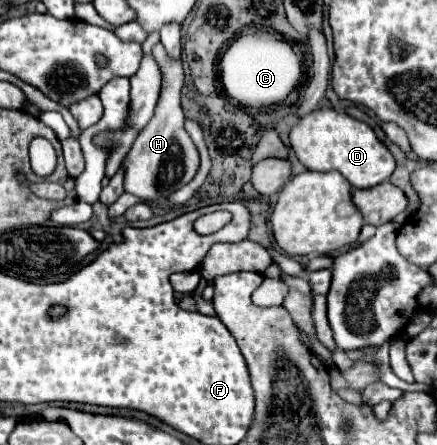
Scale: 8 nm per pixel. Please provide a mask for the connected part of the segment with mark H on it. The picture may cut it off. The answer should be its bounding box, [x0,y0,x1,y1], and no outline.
[121,42,199,202]

